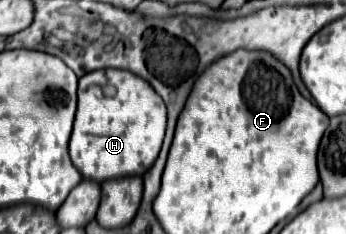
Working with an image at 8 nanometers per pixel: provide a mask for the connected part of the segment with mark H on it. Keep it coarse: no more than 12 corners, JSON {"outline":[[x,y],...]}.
{"outline":[[133,72],[79,78],[69,154],[87,180],[143,176],[165,136]]}

